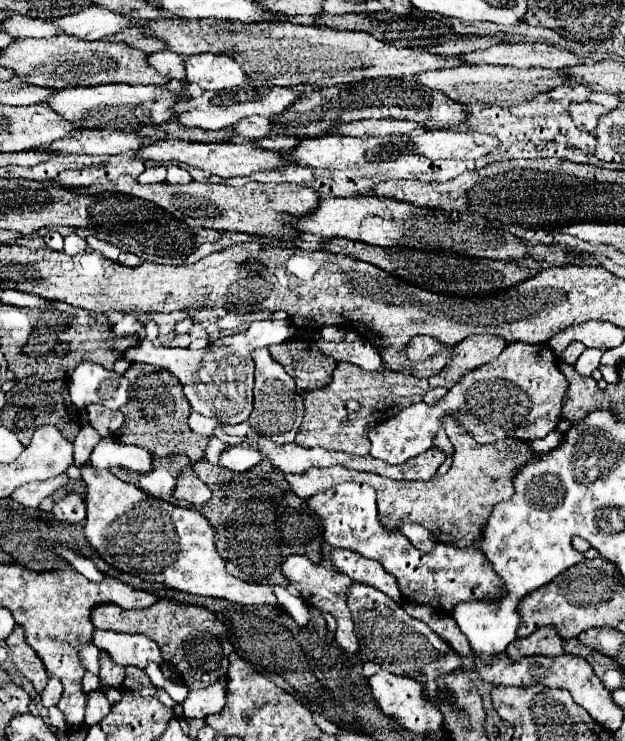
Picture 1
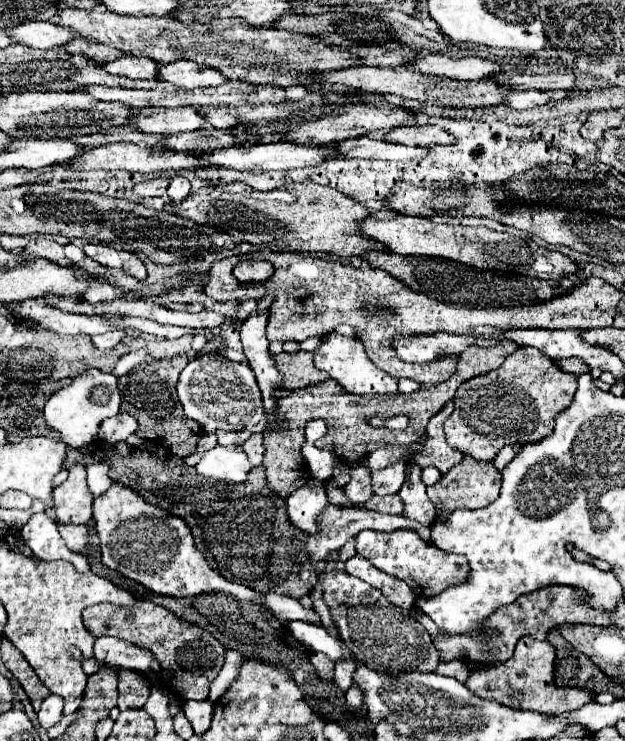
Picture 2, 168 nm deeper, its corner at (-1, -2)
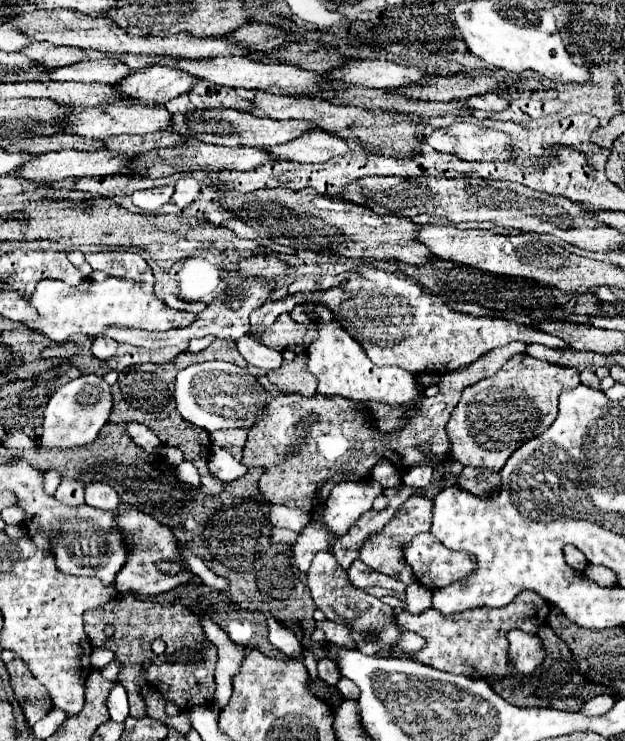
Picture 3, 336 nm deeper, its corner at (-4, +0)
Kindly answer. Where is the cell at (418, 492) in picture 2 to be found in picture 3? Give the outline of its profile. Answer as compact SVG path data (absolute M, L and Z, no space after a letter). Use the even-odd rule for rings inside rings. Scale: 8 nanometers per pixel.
M414 494L410 496L402 506L400 510L396 512L396 516L384 526L384 530L380 534L376 534L372 540L368 540L362 550L360 550L360 560L364 564L368 564L370 568L374 568L376 572L382 572L382 574L388 574L388 576L394 576L398 580L402 580L404 584L412 584L412 572L408 572L408 564L404 564L400 560L400 544L404 544L404 540L408 536L414 536L414 532L428 532L430 526L432 526L432 508L434 508L434 502L426 496L420 496L420 494Z

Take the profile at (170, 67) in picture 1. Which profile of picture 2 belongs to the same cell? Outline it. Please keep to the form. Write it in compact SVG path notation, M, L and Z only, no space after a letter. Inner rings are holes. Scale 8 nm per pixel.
M121 56L117 60L101 64L103 70L107 70L113 76L125 76L131 80L153 80L157 76L159 64L155 64L149 58L137 58L137 56Z

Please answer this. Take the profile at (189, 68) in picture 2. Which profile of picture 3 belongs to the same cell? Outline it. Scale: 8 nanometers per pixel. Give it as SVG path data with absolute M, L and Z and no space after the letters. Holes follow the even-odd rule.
M150 66L132 72L126 80L118 84L118 88L124 98L154 106L154 104L166 104L168 100L184 92L190 92L196 82L198 78L194 78L184 70L168 66Z

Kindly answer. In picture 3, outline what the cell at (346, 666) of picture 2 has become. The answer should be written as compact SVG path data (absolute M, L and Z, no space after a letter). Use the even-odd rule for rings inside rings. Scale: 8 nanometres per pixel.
M340 678L340 682L336 684L336 688L342 692L342 696L344 698L358 698L358 688L356 688L356 684L352 682L352 680L348 680L348 678Z

